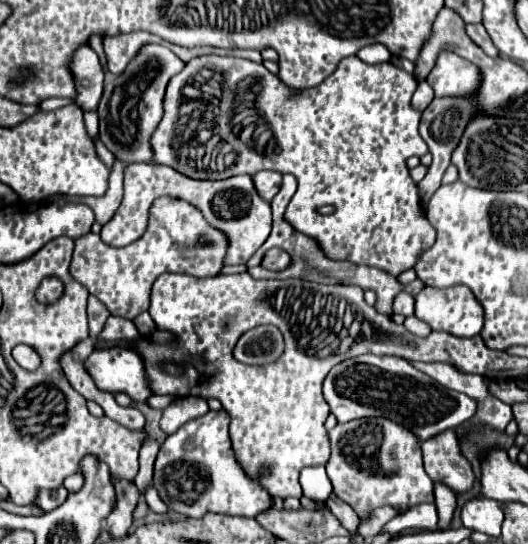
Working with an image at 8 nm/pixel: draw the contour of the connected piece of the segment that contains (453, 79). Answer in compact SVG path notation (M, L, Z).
M441 51L433 71L427 77L427 83L433 87L435 97L453 97L469 95L477 89L481 75L477 67L461 59L453 51Z

